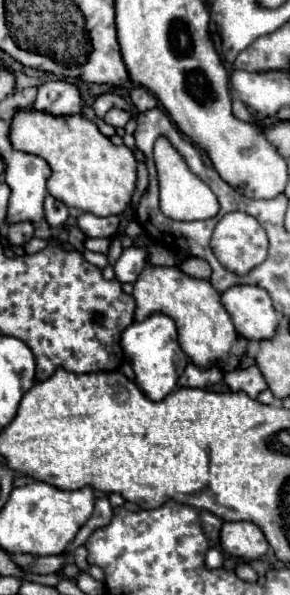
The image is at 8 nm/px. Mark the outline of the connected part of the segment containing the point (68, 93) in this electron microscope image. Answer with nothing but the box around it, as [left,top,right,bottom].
[32,81,82,117]

